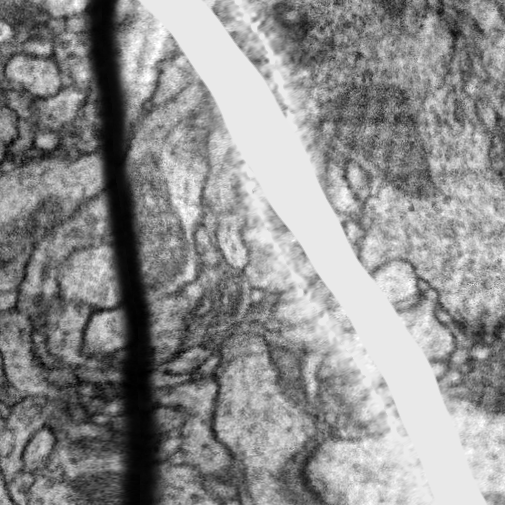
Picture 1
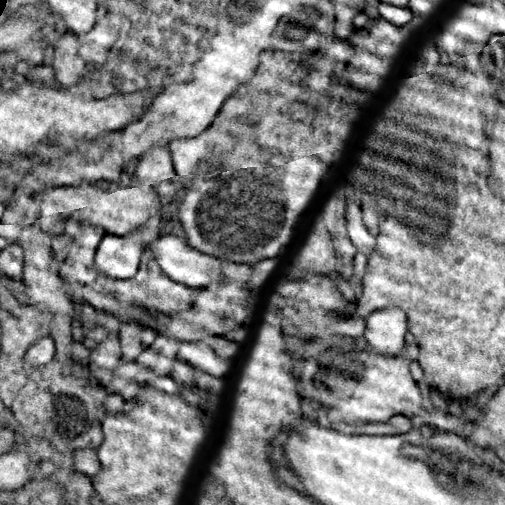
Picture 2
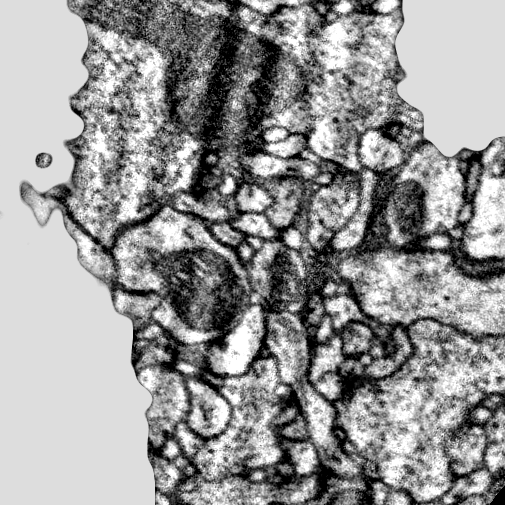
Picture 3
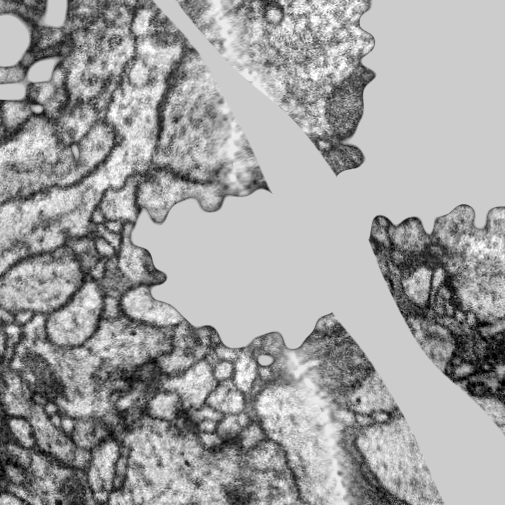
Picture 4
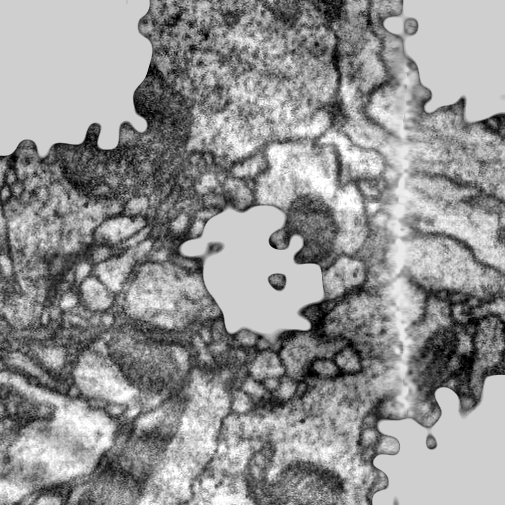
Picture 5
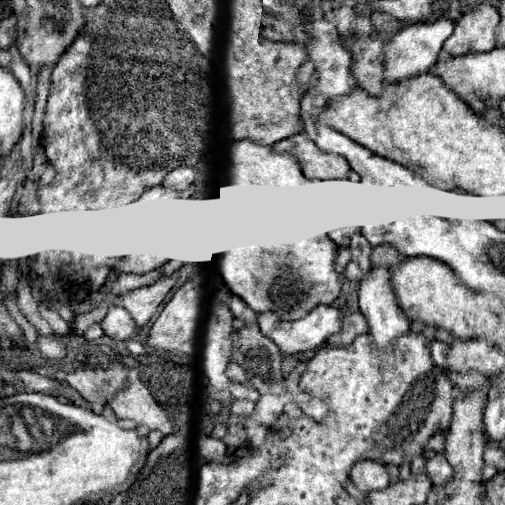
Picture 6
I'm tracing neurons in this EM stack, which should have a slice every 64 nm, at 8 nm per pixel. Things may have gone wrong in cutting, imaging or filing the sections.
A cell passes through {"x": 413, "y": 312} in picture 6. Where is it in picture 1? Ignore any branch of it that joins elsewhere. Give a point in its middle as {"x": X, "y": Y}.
{"x": 106, "y": 276}

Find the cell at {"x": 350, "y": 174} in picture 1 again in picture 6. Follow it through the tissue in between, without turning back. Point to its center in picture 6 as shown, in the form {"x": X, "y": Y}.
{"x": 180, "y": 179}

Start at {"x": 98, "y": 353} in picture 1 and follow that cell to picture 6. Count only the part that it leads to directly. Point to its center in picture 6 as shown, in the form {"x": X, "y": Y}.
{"x": 382, "y": 313}

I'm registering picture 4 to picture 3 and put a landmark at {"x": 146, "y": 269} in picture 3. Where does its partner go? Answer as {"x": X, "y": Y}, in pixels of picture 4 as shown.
{"x": 156, "y": 202}

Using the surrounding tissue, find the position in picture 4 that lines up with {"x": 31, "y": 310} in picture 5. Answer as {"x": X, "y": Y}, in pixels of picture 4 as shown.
{"x": 481, "y": 303}

